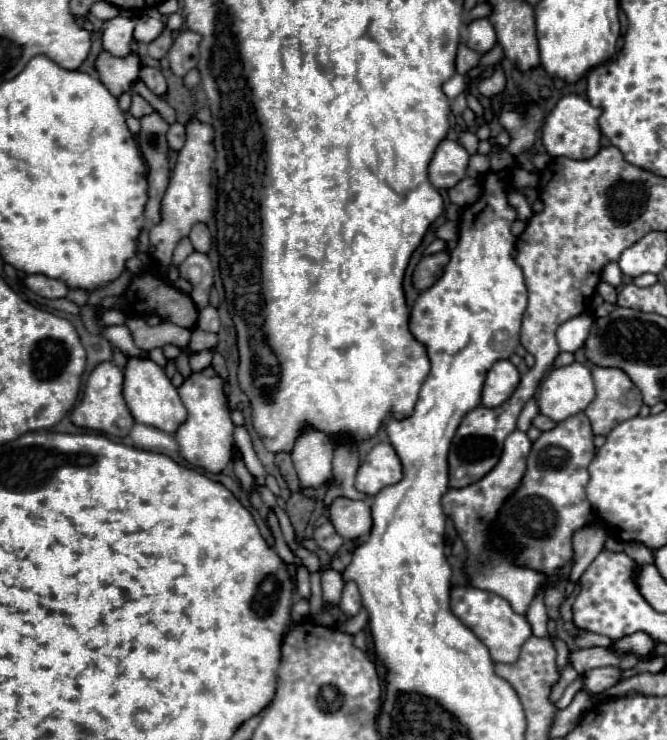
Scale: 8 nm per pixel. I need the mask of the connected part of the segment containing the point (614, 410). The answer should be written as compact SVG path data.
M593 367L597 397L585 409L595 435L607 435L617 423L631 419L643 405L641 391L635 383L615 367Z

